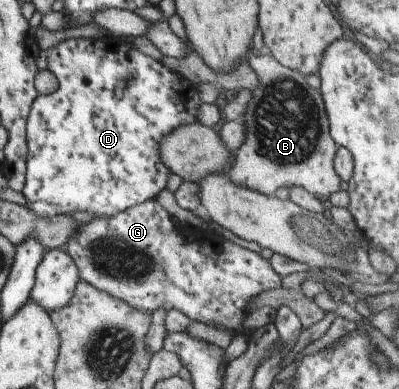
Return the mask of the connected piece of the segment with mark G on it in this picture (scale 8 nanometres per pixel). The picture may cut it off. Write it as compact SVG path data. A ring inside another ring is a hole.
M155 199L128 207L125 211L122 211L113 217L102 217L101 219L91 221L91 223L83 224L80 230L70 238L65 245L65 249L75 260L81 280L85 280L87 283L94 285L98 290L109 293L109 295L112 295L114 298L126 301L135 309L146 311L153 315L155 311L161 311L161 309L163 309L163 311L169 311L171 308L175 308L181 311L181 313L184 313L191 320L200 321L207 325L213 325L213 327L219 327L219 329L230 330L233 337L235 337L237 333L244 334L245 329L243 328L243 321L245 321L245 318L251 313L251 310L248 309L249 303L251 303L251 300L255 299L262 291L281 287L282 277L277 275L276 271L272 270L269 260L262 259L259 253L252 252L249 249L242 248L234 243L223 243L223 251L221 251L221 253L219 253L219 247L217 247L217 245L213 245L213 247L209 245L209 247L207 247L207 253L203 253L203 255L201 255L201 247L183 247L185 243L195 241L195 239L187 239L187 237L183 239L181 230L185 229L187 229L187 227L181 226Z

